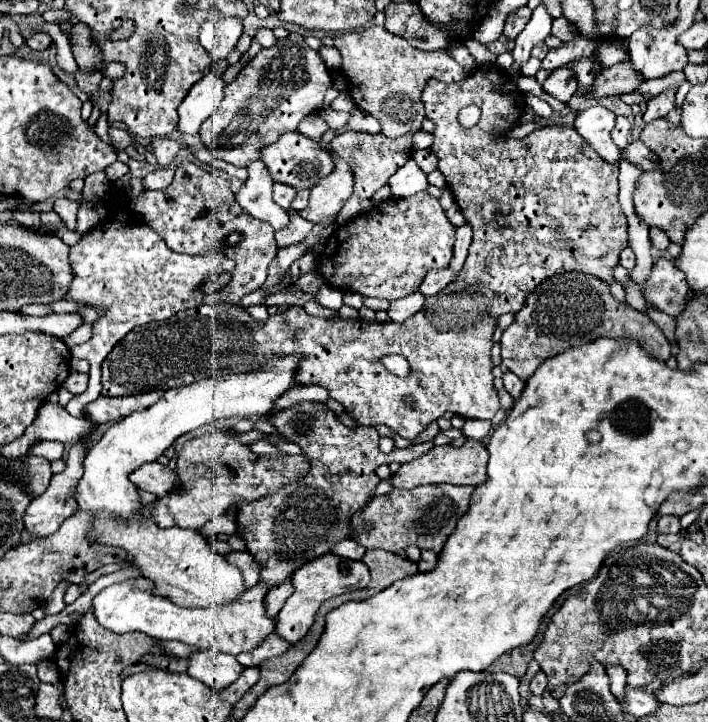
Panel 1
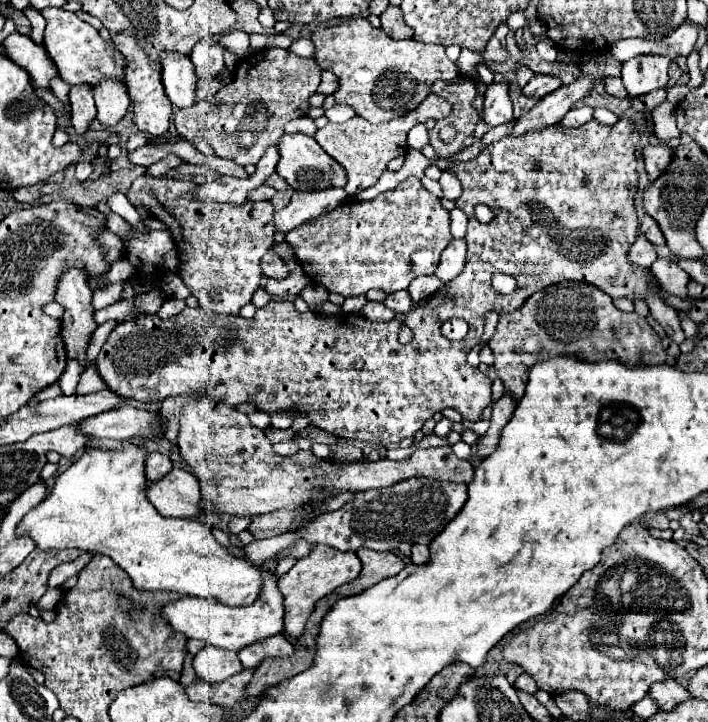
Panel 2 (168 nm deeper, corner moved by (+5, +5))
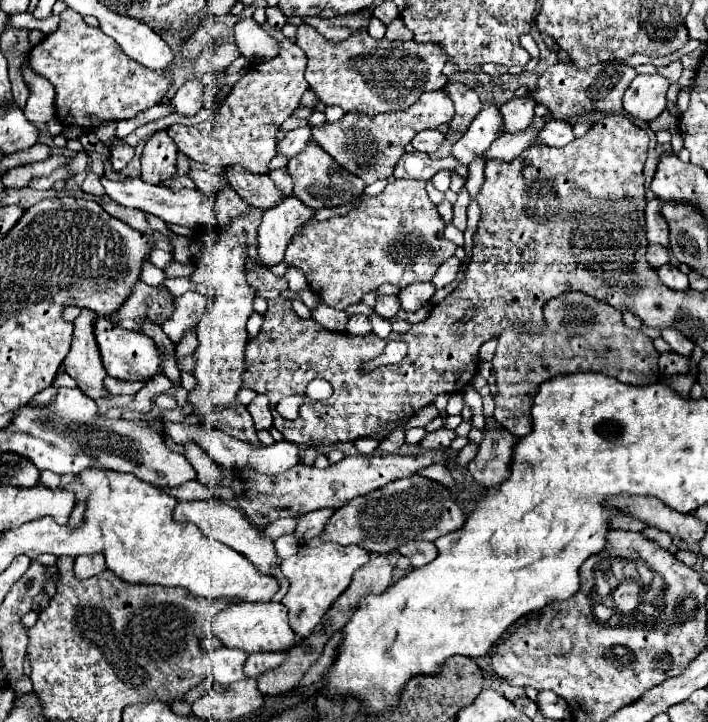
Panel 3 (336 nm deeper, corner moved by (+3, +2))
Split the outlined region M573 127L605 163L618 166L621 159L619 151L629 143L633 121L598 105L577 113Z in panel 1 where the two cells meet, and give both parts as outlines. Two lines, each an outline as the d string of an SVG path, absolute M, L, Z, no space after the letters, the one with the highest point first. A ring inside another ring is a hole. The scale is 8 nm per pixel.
M600 105L593 106L577 113L573 127L605 163L618 166L621 155L611 135L615 117L612 110Z
M617 115L614 119L615 125L613 126L611 135L615 144L617 145L618 151L626 148L629 141L629 135L631 135L631 131L633 130L633 121L626 116Z

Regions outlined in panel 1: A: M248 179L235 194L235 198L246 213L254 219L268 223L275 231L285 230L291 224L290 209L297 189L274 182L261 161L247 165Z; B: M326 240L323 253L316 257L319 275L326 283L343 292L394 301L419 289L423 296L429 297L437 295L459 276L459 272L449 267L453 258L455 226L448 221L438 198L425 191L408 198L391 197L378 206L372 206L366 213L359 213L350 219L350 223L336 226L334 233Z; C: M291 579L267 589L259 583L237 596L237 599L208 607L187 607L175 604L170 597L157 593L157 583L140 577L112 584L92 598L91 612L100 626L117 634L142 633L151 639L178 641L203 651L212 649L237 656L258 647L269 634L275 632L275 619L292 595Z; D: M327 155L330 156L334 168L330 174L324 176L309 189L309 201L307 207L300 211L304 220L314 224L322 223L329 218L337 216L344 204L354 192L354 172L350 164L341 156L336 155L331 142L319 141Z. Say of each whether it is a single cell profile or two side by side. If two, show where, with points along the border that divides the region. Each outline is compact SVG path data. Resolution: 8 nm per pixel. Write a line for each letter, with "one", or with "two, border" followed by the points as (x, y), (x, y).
A: two, border (274, 182), (272, 185), (272, 198), (286, 210)
B: two, border (448, 267), (431, 269), (423, 277), (418, 286), (419, 288)
C: two, border (268, 590), (264, 596), (265, 614), (274, 619)
D: one

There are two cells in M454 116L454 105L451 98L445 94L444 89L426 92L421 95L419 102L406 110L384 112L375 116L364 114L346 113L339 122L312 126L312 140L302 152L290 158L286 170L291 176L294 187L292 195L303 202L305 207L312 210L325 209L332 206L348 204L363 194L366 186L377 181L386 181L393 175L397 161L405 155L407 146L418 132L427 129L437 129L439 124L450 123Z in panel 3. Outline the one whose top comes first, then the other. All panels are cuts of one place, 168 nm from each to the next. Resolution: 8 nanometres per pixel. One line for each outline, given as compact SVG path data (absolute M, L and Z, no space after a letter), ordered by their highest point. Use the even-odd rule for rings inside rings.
M444 89L426 92L419 102L406 110L384 112L375 116L346 113L339 122L312 126L315 140L344 170L361 178L366 186L377 181L386 181L393 175L397 161L405 155L407 146L418 132L437 129L439 124L450 123L454 116L454 105Z
M310 140L302 152L289 159L286 170L294 184L292 195L312 210L348 204L358 200L366 189L361 178L344 170L315 140Z

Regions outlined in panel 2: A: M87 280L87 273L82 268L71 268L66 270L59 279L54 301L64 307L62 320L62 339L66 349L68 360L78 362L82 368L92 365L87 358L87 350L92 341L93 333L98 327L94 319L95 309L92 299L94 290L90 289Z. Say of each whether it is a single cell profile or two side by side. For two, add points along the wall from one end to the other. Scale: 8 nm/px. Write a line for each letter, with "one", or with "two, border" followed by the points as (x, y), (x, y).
A: one

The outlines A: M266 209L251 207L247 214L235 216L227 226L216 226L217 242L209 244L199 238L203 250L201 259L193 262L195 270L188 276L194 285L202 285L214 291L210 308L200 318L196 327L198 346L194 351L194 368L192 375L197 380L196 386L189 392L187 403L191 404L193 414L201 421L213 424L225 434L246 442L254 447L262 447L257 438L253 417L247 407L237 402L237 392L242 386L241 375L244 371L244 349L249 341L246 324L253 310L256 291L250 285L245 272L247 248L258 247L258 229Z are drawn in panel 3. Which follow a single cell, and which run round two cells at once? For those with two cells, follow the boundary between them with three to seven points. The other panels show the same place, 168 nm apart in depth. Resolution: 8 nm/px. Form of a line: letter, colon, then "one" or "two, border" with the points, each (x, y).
A: one

